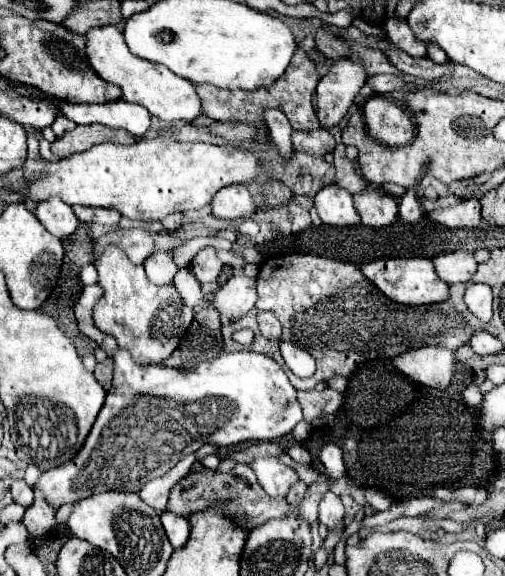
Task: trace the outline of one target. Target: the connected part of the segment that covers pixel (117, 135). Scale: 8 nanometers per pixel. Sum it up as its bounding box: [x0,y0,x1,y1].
[52,124,136,158]

